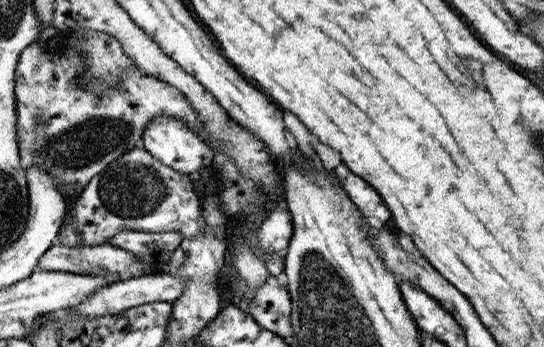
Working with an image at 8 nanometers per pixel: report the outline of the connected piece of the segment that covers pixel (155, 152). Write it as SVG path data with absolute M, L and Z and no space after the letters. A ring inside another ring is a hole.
M154 116L142 134L143 147L156 159L180 173L188 174L213 163L214 150L183 119L174 116Z

